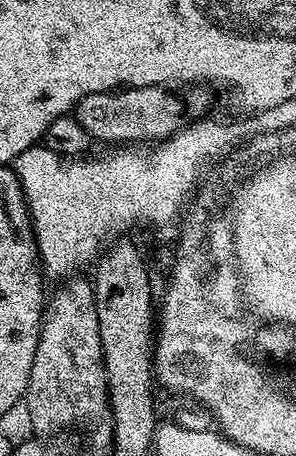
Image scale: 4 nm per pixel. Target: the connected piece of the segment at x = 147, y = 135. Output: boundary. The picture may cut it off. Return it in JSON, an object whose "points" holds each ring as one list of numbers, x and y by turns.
{"points":[[125,87,120,91,92,93,79,99,75,115,94,142,117,141,113,143,156,143,165,141,181,132,190,124,191,117,185,114,185,103,173,87]]}

